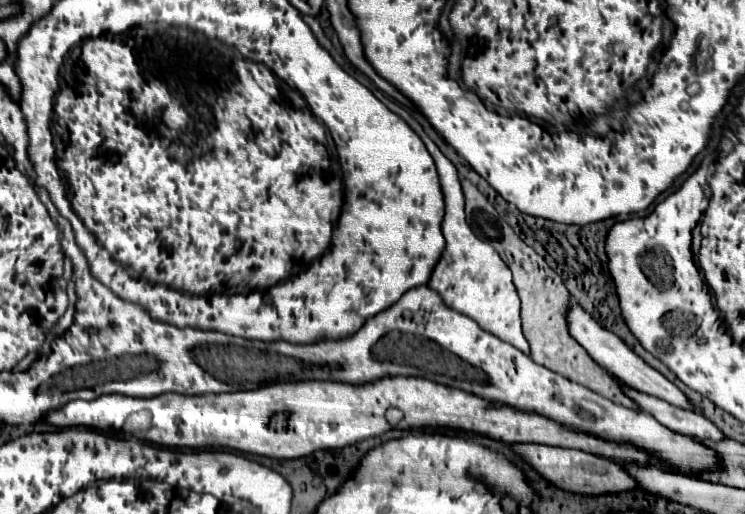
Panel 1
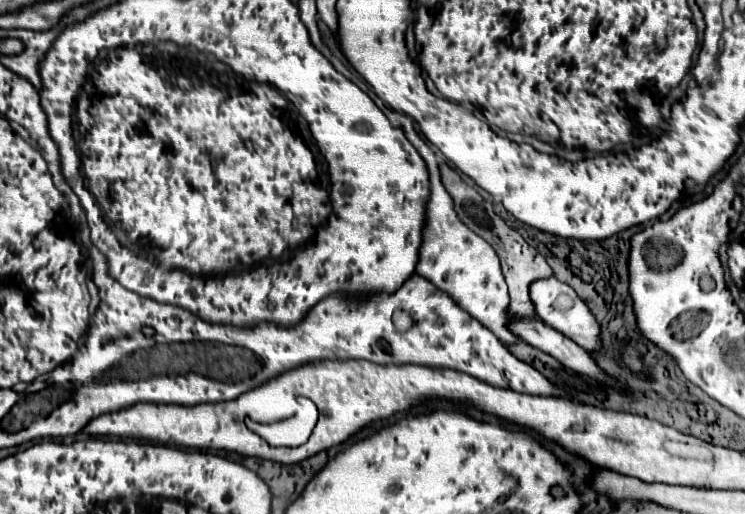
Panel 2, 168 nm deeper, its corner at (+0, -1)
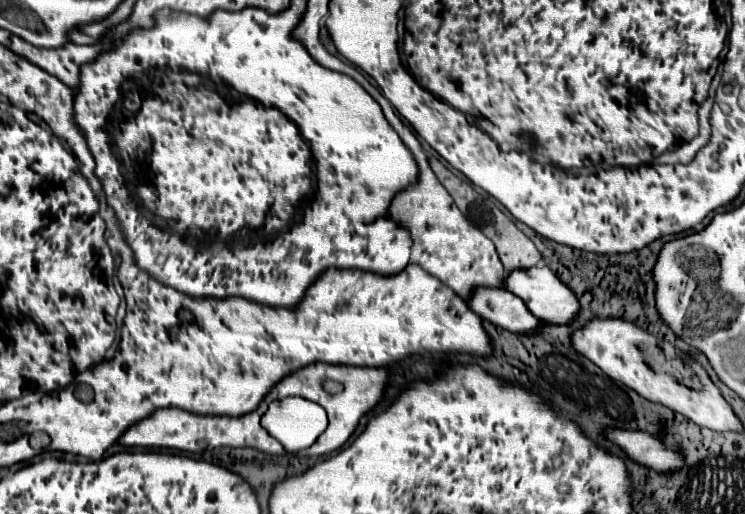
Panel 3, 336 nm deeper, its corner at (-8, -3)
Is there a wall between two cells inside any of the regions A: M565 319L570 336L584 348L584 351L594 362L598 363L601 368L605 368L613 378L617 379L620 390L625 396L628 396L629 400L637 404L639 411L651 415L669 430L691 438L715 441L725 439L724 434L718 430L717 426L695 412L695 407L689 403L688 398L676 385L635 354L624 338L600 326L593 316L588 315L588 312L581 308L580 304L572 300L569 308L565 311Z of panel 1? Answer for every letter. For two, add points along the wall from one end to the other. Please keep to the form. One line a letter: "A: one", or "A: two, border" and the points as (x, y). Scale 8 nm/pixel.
A: two, border (618, 382), (621, 380), (639, 391), (694, 411)

